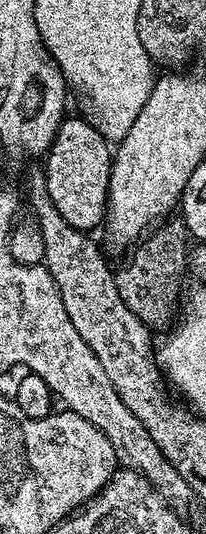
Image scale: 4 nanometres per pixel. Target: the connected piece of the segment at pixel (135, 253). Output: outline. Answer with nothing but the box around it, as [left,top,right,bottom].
[114,215,189,327]

